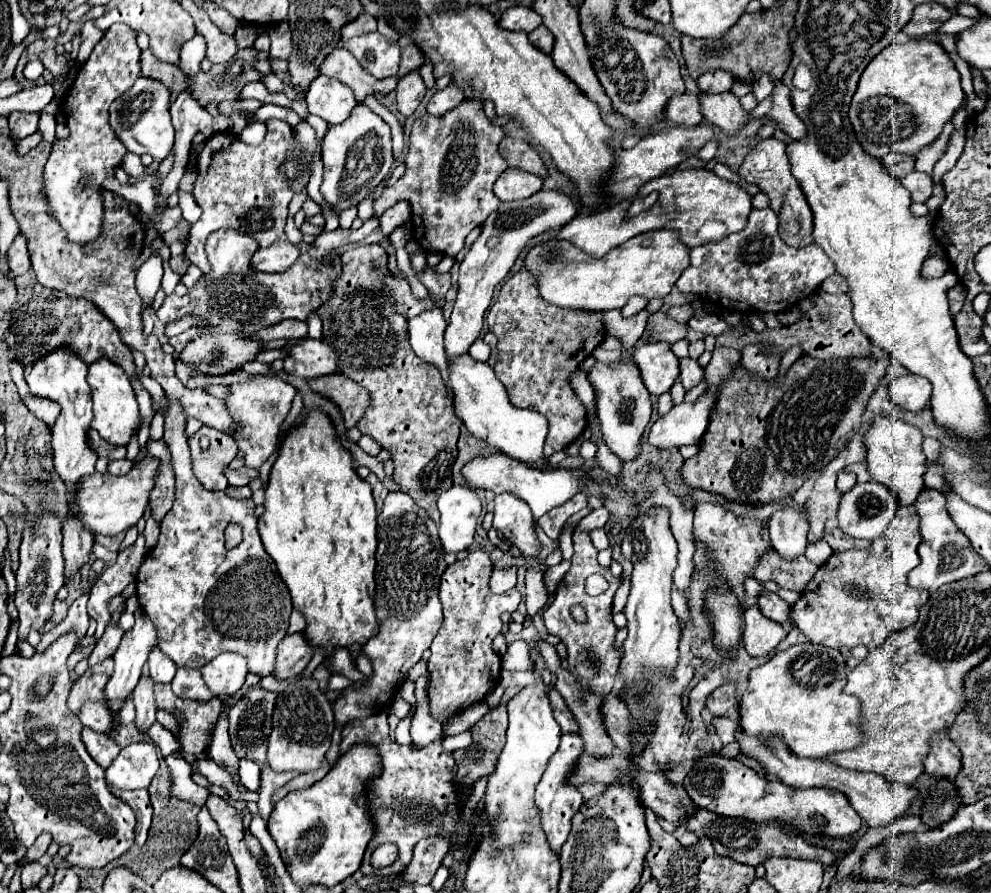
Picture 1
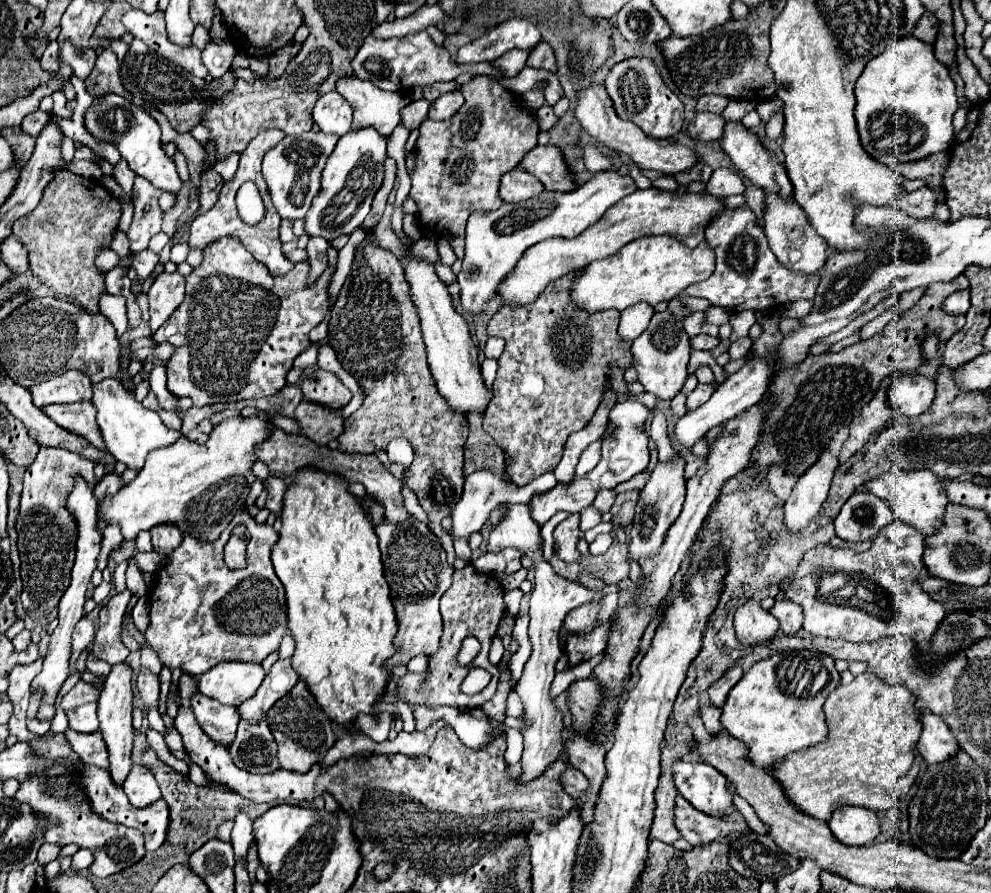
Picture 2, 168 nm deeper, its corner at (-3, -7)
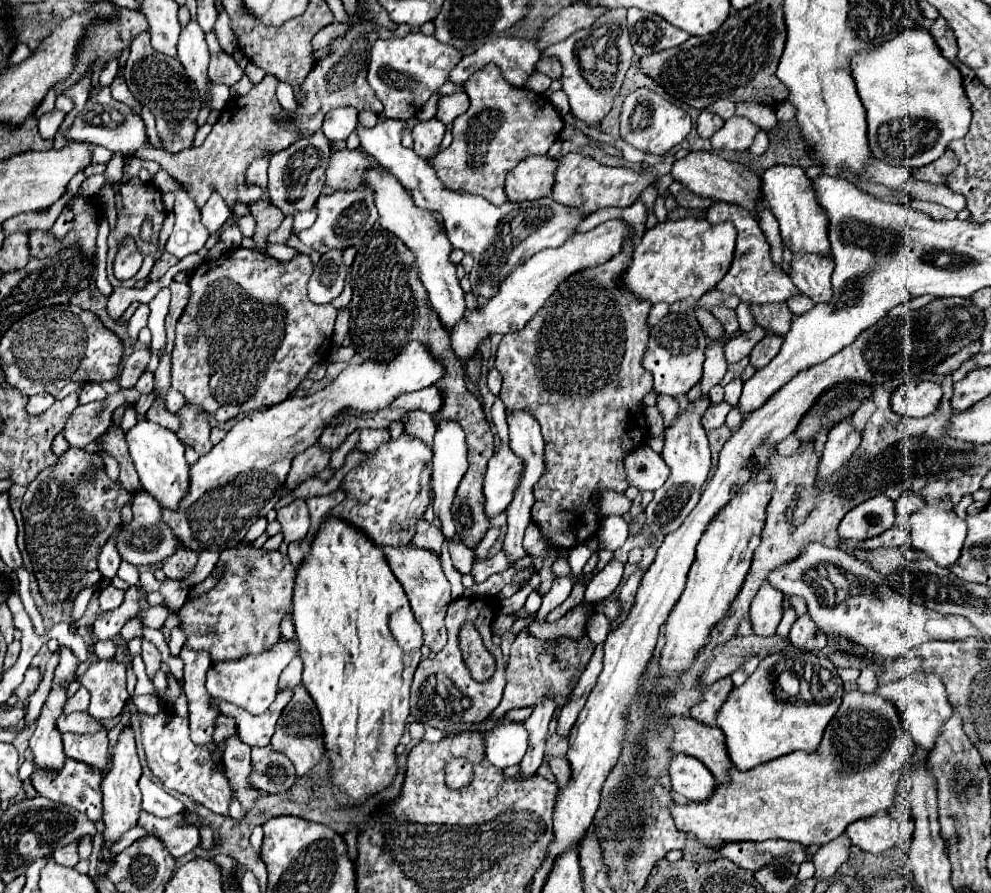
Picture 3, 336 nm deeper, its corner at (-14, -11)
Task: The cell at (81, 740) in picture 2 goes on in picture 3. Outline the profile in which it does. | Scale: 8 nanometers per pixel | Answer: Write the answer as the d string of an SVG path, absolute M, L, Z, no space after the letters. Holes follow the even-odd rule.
M102 726L96 734L62 734L64 754L72 760L84 762L94 768L106 766L106 752L108 752L108 738L106 728Z

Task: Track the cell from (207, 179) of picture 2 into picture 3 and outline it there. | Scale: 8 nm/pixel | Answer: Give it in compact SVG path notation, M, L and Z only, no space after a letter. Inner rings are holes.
M218 192L212 194L212 198L206 202L206 206L200 210L202 212L202 224L208 228L210 238L206 242L206 248L212 248L218 238L220 238L220 228L226 222L226 218L230 216L230 208L226 206L226 202L222 200L222 196Z

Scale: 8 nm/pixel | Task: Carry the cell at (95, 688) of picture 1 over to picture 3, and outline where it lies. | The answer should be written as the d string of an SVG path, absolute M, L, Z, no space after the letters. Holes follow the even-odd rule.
M78 688L78 692L64 704L64 714L84 712L88 708L88 702L90 702L90 692L86 688Z

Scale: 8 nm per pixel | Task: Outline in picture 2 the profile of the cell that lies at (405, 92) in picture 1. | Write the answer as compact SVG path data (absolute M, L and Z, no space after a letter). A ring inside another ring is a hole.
M421 98L421 100L413 100L405 108L401 108L401 122L403 122L403 126L407 130L419 128L419 124L427 118L429 106L431 106L431 102L425 100L425 98Z

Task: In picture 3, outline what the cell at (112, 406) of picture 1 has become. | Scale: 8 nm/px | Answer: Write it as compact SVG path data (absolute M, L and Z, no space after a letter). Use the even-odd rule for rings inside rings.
M140 420L128 434L126 442L130 448L130 456L134 460L136 472L140 476L142 488L158 500L158 504L166 510L178 510L180 500L188 494L190 486L190 468L184 458L184 446L176 438L176 434L168 428L162 428L160 424L154 424L150 420Z

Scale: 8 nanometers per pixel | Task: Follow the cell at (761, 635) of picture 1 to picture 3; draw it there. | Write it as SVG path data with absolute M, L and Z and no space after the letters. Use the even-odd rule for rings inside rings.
M764 582L750 606L752 630L756 636L768 638L776 634L776 626L780 624L784 614L782 604L784 604L784 594L774 586L770 586L770 582Z

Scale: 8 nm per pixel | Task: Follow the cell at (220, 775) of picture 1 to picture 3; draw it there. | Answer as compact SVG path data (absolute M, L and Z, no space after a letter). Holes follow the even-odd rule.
M134 695L134 703L140 712L156 715L162 710L162 701L157 696L152 695Z

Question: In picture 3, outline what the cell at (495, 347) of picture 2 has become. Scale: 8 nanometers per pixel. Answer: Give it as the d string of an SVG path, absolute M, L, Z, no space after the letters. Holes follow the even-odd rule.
M492 368L488 372L487 386L495 396L499 395L502 387L502 376L496 368Z

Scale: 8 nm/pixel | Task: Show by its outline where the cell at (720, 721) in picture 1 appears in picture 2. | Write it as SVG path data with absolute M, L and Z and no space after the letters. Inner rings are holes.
M703 700L703 704L701 704L701 720L703 720L705 728L713 736L717 736L723 730L723 726L721 726L721 710L711 706L707 700Z

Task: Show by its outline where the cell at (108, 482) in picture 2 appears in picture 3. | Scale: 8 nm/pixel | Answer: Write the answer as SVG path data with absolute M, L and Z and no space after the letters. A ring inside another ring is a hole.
M110 536L110 542L102 546L102 552L98 556L98 570L104 578L114 578L120 566L120 556L118 550L114 548L114 536Z

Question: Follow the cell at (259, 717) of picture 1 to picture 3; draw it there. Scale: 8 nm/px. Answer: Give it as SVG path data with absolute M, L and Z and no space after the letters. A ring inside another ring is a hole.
M252 748L252 784L262 790L262 794L284 794L296 782L296 772L290 760L282 754L266 748Z

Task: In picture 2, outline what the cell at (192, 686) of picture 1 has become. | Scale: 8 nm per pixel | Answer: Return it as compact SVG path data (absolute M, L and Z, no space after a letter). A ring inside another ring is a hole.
M195 692L191 696L191 708L199 726L211 740L231 744L239 722L239 714L235 708L223 706L217 700L203 696L201 692Z

